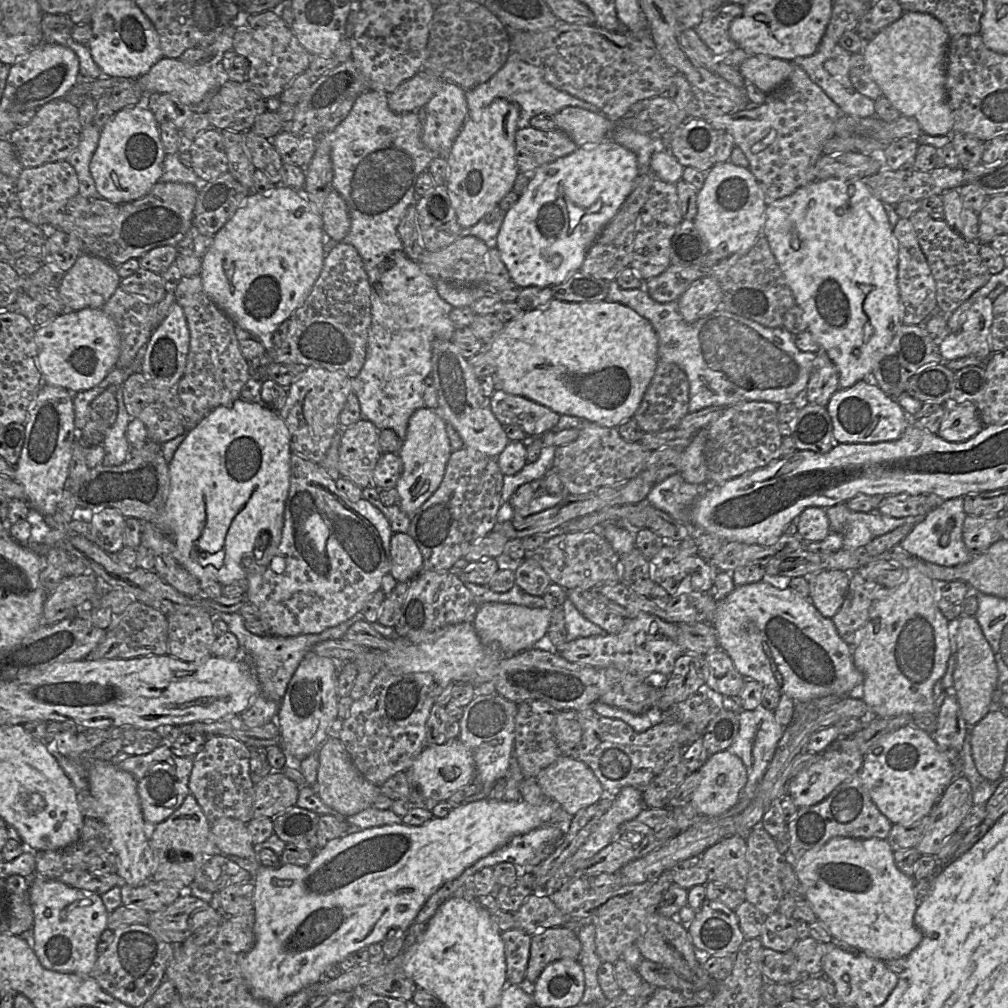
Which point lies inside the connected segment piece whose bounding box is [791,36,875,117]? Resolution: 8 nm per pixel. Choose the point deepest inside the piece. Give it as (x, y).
(828, 68)

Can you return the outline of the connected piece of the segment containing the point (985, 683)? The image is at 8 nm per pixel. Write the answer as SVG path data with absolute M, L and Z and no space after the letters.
M961 615L952 624L957 645L952 693L957 698L965 722L969 727L973 727L993 708L993 693L997 687L998 668L991 646L975 616Z

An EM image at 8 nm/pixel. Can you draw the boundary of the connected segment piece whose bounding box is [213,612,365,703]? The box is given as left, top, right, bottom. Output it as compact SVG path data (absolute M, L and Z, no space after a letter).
M362 612L356 613L349 620L341 623L336 627L326 629L319 634L304 634L293 637L281 636L259 636L249 632L245 628L245 620L237 613L213 613L213 617L222 619L227 623L231 633L233 633L241 647L241 655L247 656L253 664L254 673L259 682L260 694L269 700L280 703L285 695L287 686L295 673L297 667L303 658L311 652L312 648L323 641L331 639L341 639L346 631L356 622L364 621L365 617Z

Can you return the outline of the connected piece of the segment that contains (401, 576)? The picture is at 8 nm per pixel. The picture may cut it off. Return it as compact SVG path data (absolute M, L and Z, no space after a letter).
M393 533L390 541L391 570L395 580L409 582L423 569L423 558L414 539L408 533Z

